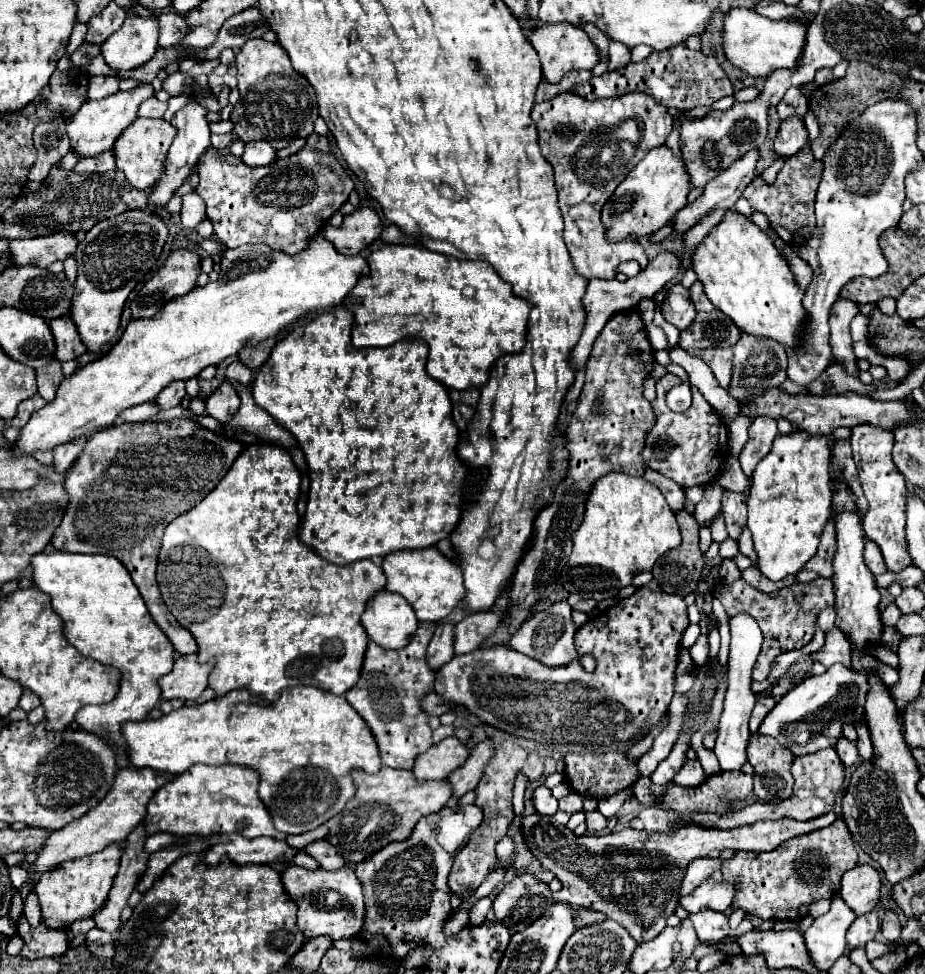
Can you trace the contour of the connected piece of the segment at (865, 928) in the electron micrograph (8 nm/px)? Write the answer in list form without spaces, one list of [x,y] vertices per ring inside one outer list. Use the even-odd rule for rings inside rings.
[[[876,912],[858,916],[852,926],[846,932],[846,940],[848,940],[848,948],[862,948],[866,942],[874,940],[874,936],[880,930],[880,920],[876,916]]]

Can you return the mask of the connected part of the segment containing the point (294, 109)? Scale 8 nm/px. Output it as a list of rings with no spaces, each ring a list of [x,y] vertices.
[[[262,38],[248,40],[236,56],[236,68],[240,100],[234,106],[230,120],[234,124],[234,134],[242,142],[268,140],[276,150],[280,150],[292,140],[306,138],[314,132],[312,124],[318,118],[314,88],[290,66],[280,44],[264,42]]]

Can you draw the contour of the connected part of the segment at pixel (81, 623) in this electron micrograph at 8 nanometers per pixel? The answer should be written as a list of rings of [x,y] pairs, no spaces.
[[[40,552],[32,556],[32,582],[50,594],[52,610],[64,622],[64,636],[80,654],[124,672],[116,698],[108,704],[86,706],[76,714],[76,722],[104,738],[112,738],[124,750],[120,726],[126,720],[146,720],[148,710],[160,700],[158,678],[174,664],[174,648],[166,634],[152,620],[126,566],[110,554],[70,554]]]

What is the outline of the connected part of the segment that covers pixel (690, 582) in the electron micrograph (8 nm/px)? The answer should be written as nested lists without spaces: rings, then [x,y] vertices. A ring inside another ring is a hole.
[[[684,508],[682,512],[676,512],[676,518],[682,532],[682,544],[666,552],[666,556],[662,556],[662,560],[658,560],[658,564],[652,568],[652,574],[664,592],[686,596],[696,592],[704,566],[704,558],[698,548],[700,526]]]

